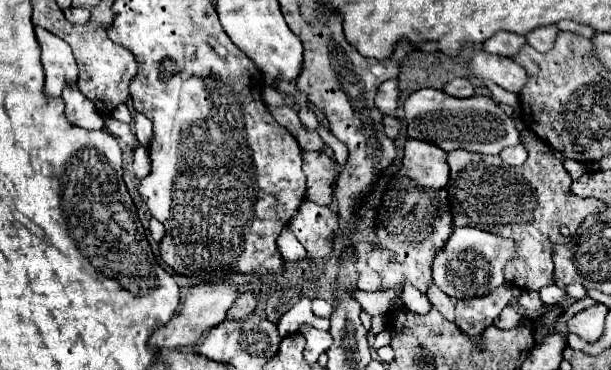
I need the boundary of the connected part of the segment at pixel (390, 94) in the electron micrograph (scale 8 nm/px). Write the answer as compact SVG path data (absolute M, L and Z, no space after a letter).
M387 80L379 86L379 94L375 98L375 106L389 116L397 114L397 102L399 102L399 88L397 80Z

